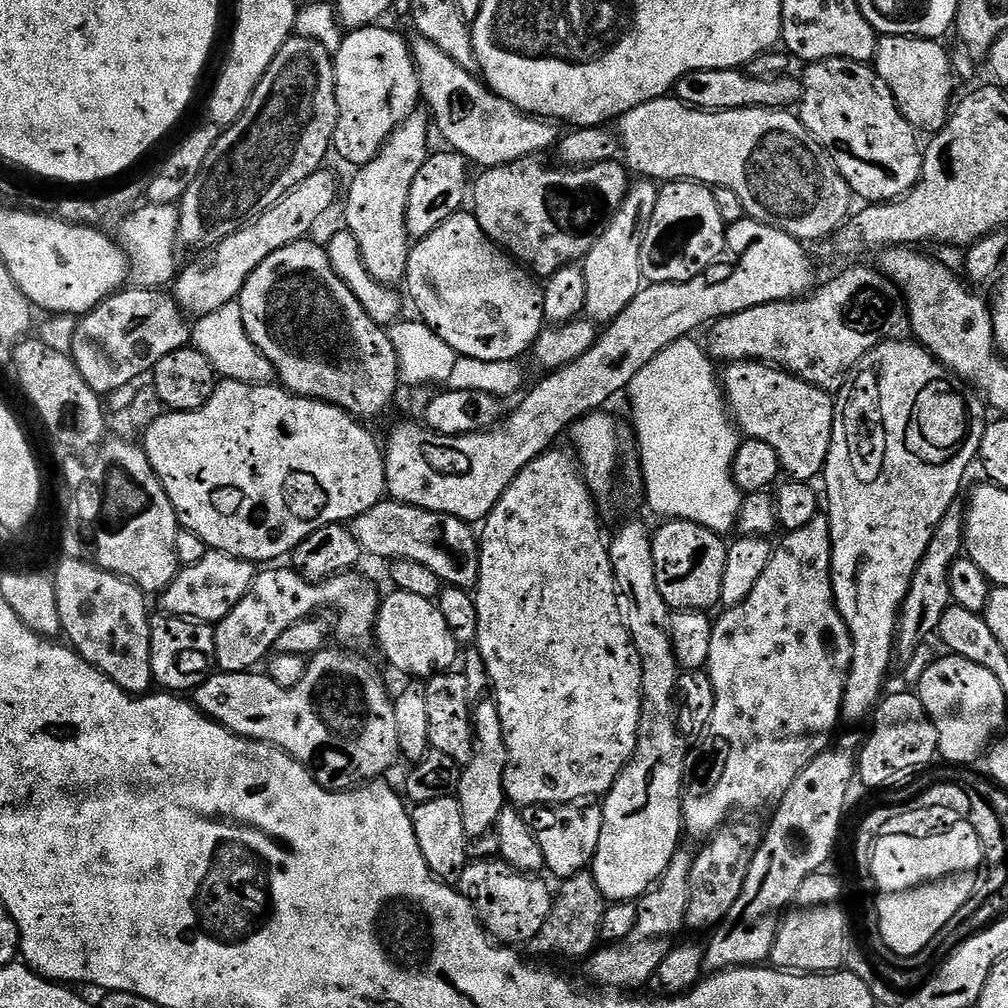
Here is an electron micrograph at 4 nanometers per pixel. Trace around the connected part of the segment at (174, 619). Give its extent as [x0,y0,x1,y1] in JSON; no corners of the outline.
[152,614,216,694]

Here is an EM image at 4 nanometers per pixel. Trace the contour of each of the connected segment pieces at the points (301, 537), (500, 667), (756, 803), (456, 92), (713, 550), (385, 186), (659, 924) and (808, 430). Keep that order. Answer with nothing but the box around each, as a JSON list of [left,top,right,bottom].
[[143,379,386,561],[474,450,642,809],[680,514,852,842],[410,36,561,170],[651,520,728,612],[344,110,430,286],[587,851,694,990],[722,360,834,482]]

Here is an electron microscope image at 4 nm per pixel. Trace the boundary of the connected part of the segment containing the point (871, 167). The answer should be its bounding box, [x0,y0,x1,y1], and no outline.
[798,58,922,204]

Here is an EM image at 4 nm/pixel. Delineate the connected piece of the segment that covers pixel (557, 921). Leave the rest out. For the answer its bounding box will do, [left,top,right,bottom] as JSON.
[530,871,606,957]

